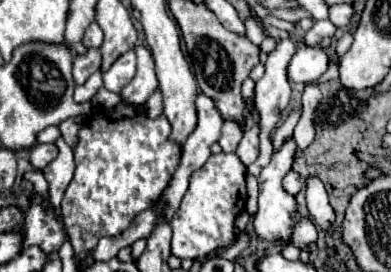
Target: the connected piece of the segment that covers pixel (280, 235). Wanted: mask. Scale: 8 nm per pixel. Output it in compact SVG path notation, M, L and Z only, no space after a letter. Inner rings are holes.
M290 138L284 140L282 148L276 150L272 154L272 160L266 168L262 168L260 176L258 176L258 184L260 184L260 196L258 196L258 212L254 216L254 230L258 236L266 238L266 240L286 240L290 242L292 230L294 230L294 216L296 216L296 200L294 196L290 196L284 188L282 188L282 178L288 174L288 170L294 164L294 154L296 154L296 142Z

